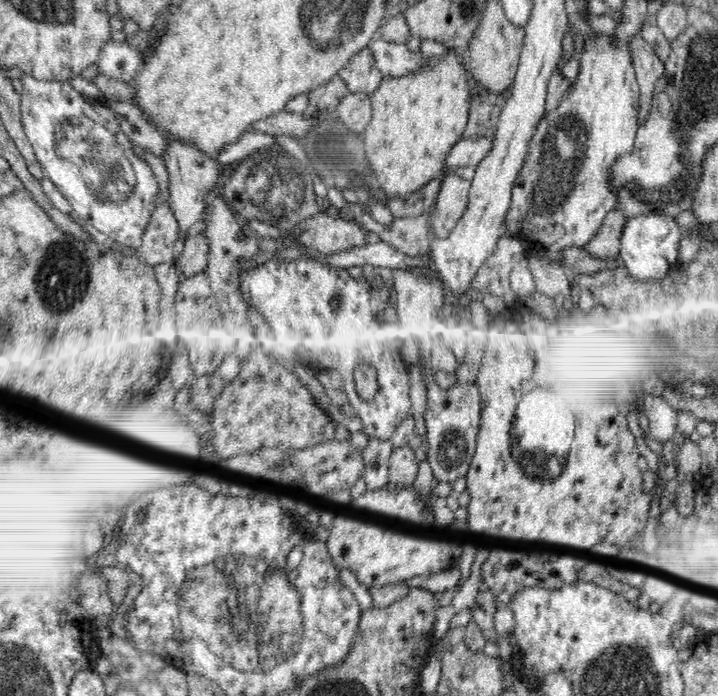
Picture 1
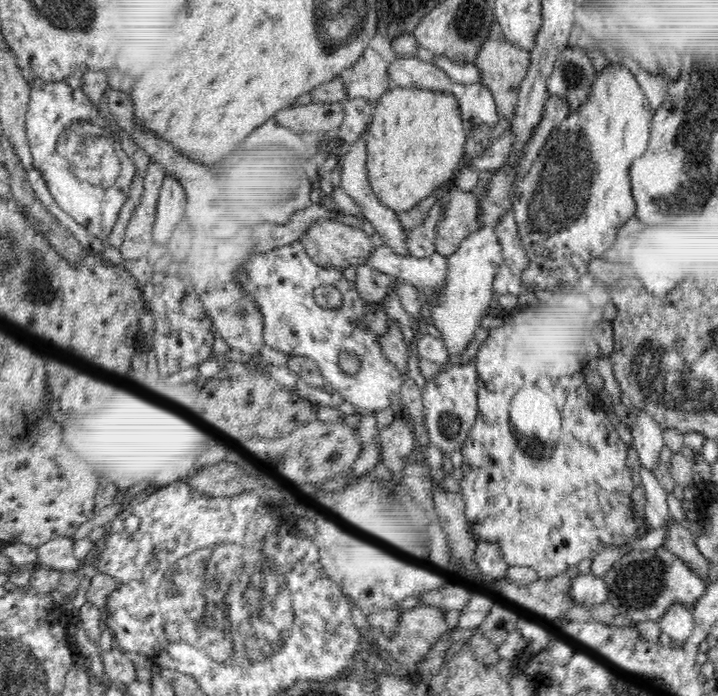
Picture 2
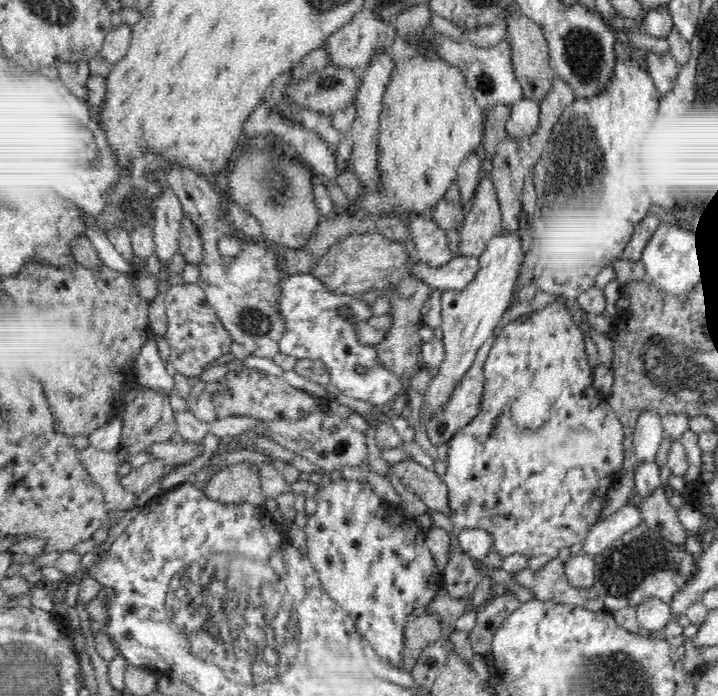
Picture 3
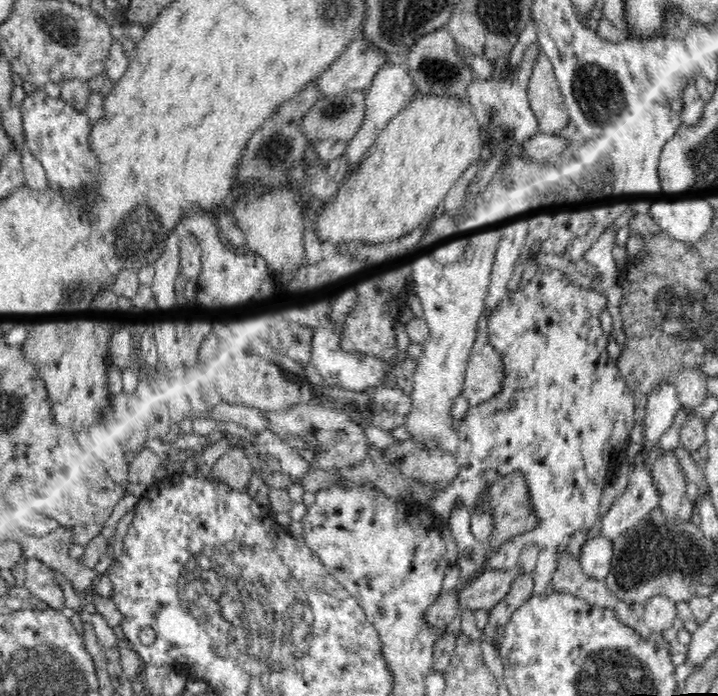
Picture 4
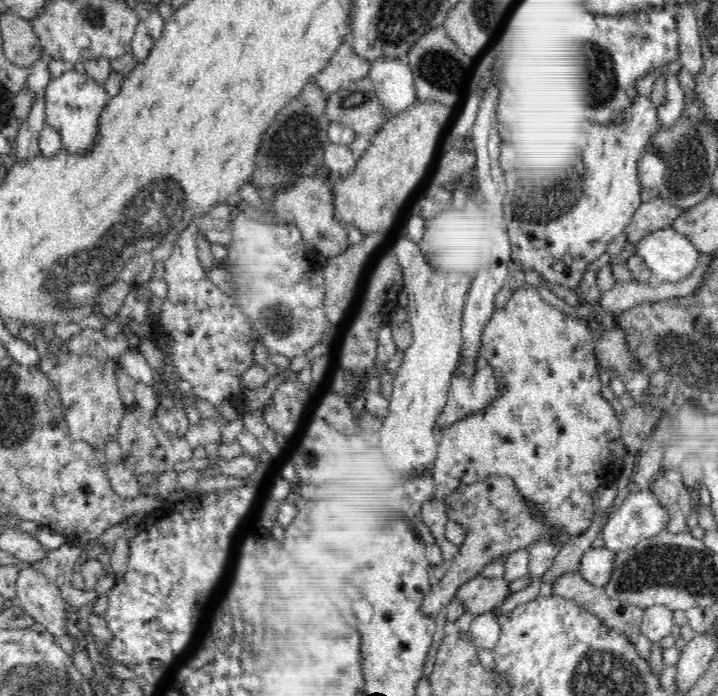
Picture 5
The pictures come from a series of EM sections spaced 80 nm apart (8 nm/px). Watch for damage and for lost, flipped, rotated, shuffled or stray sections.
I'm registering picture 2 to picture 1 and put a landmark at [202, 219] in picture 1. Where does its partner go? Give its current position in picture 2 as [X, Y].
[187, 211]

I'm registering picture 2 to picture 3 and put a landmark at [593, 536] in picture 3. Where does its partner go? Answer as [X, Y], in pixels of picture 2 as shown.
[608, 553]

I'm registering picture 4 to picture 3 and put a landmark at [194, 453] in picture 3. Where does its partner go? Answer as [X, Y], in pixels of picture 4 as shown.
[184, 446]

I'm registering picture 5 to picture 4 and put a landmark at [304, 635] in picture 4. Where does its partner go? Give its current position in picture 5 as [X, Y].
[276, 637]

